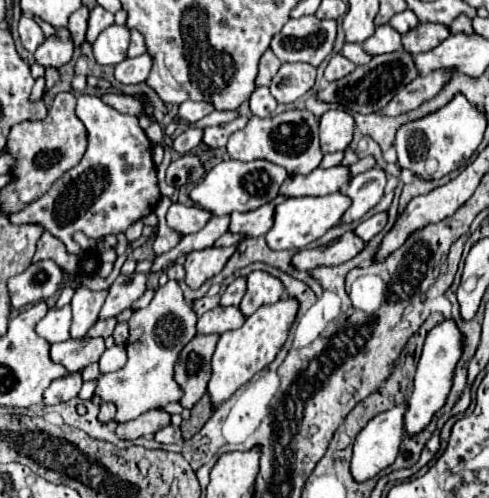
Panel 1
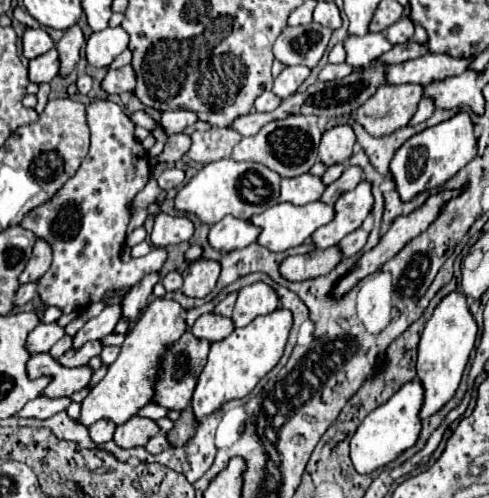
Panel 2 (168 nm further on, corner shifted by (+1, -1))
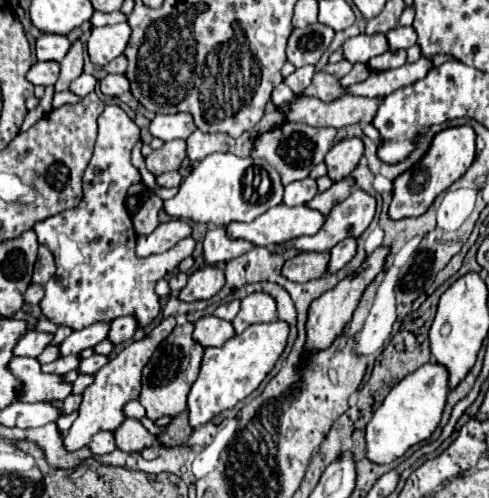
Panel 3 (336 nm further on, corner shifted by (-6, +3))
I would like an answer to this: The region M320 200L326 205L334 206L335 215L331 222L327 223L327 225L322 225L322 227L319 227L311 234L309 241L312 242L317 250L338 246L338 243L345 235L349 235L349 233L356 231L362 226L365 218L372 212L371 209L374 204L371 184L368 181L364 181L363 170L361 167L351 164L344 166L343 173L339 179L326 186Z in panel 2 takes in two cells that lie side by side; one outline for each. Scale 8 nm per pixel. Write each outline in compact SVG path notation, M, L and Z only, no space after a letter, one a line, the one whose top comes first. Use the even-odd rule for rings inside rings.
M346 164L341 177L326 186L320 200L326 205L334 206L341 195L355 189L362 180L364 180L364 174L361 167Z
M362 180L355 189L337 199L333 220L314 231L309 241L317 250L338 246L345 235L362 226L365 218L372 212L373 204L371 184Z

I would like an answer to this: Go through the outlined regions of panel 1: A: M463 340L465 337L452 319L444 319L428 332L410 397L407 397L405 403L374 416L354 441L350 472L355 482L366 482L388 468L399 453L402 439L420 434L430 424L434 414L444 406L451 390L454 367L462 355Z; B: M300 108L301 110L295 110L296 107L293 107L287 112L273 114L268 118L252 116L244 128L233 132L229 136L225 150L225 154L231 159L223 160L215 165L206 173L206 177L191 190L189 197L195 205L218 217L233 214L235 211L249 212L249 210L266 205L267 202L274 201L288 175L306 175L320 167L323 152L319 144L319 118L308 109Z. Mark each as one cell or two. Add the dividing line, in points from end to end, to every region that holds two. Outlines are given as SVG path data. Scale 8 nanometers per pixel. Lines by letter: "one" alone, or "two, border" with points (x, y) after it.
A: two, border (405, 403), (406, 406), (402, 416), (405, 435)
B: two, border (231, 159), (235, 158), (245, 161), (262, 158), (279, 164), (288, 174)

